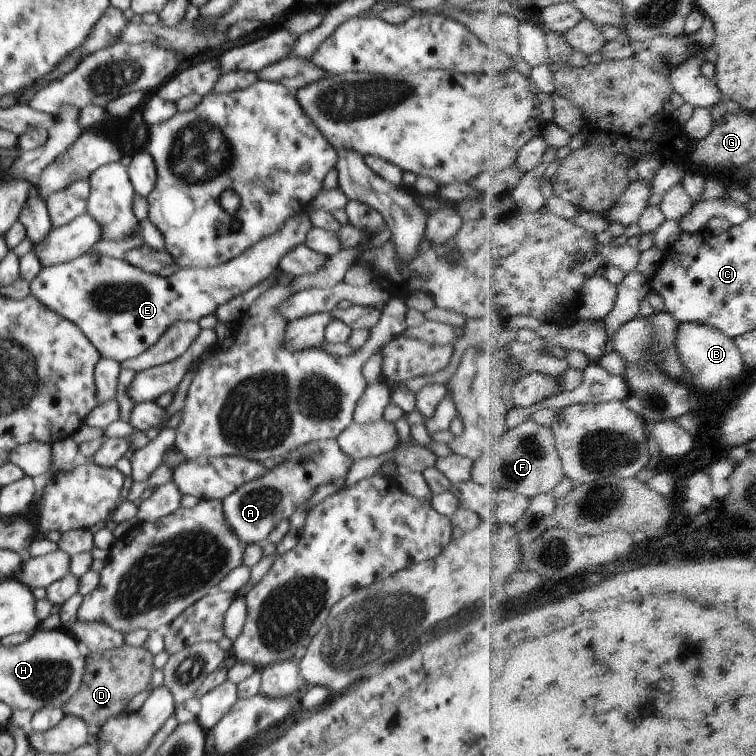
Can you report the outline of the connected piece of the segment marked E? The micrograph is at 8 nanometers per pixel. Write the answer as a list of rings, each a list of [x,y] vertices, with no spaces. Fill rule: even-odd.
[[[339,187],[330,191],[322,189],[304,211],[289,218],[278,232],[259,240],[240,256],[215,267],[178,269],[164,278],[157,273],[144,272],[126,259],[85,252],[74,260],[42,267],[29,284],[30,294],[52,312],[78,326],[101,357],[121,363],[154,346],[176,321],[198,322],[203,316],[215,314],[218,306],[234,296],[244,294],[266,280],[275,272],[280,258],[305,241],[307,232],[313,227],[310,214],[314,209],[332,212],[345,208],[348,201]]]

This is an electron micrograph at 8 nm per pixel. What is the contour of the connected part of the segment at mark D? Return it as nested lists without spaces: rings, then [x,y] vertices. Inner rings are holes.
[[[124,643],[102,654],[90,654],[83,674],[83,683],[62,709],[66,715],[80,717],[93,737],[109,718],[126,711],[130,700],[136,694],[151,687],[154,671],[153,655],[144,647]]]

